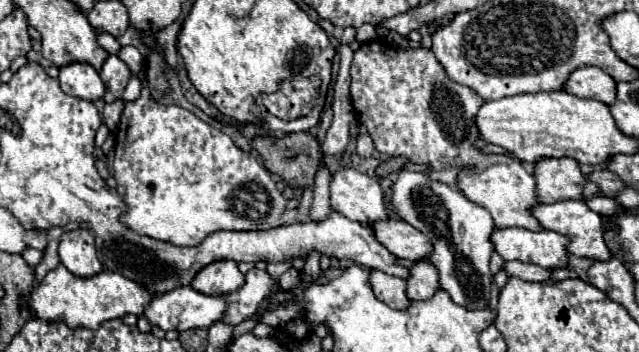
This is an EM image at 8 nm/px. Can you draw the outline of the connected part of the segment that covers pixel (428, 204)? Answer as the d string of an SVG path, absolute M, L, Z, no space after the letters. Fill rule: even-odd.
M414 171L398 173L398 181L392 185L392 205L398 209L406 223L424 231L424 235L432 239L434 251L430 255L430 261L440 273L440 287L448 291L452 301L472 311L486 309L492 283L488 261L494 251L494 245L490 241L494 233L490 213L484 207L468 201L462 193L450 189L448 185L428 179L426 173ZM422 189L430 189L430 193L422 193ZM460 263L468 263L474 271L462 273Z

